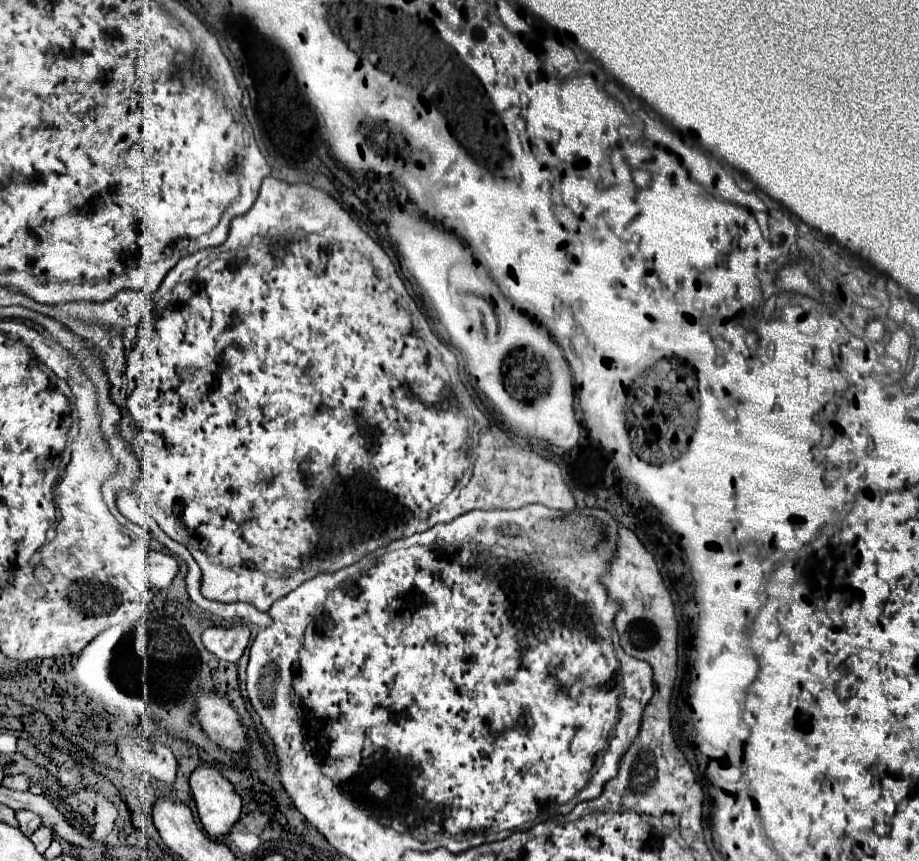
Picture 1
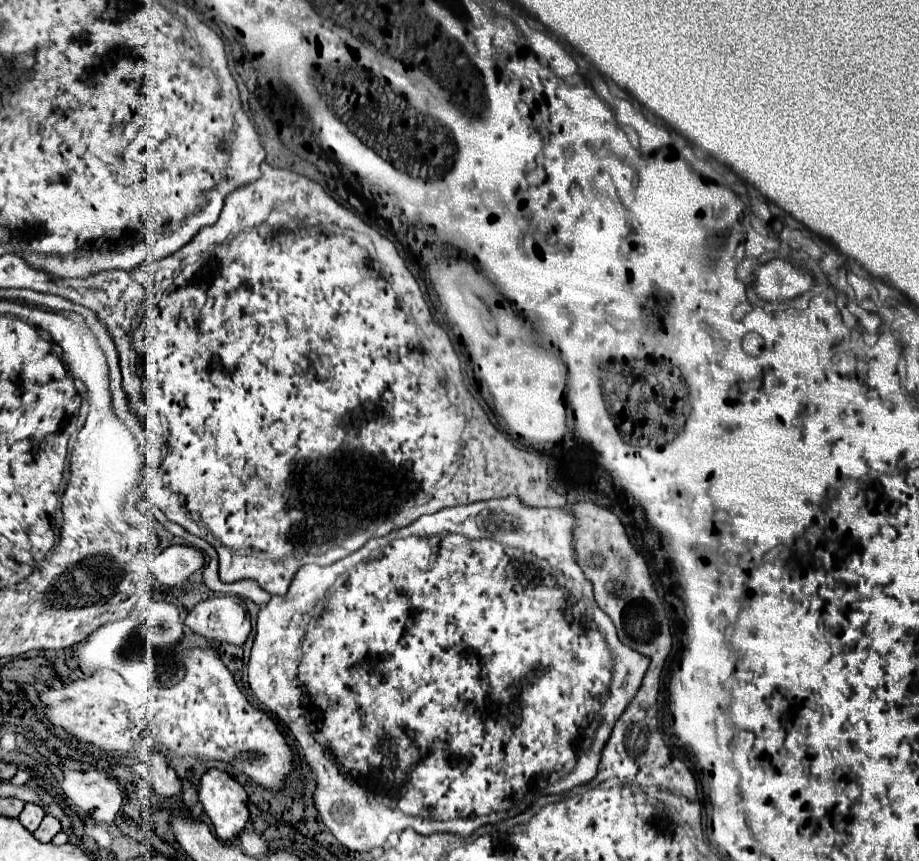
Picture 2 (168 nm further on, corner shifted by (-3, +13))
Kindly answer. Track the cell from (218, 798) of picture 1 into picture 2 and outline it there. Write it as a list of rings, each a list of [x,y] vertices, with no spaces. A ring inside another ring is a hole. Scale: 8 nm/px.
[[[211,768],[201,776],[199,802],[211,818],[219,840],[235,838],[249,820],[245,788],[223,770]]]

